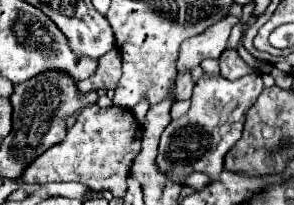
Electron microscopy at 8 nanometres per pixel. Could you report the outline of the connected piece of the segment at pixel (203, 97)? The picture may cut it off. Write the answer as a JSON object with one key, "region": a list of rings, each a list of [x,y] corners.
{"region":[[[259,72],[243,76],[239,80],[225,80],[221,74],[203,74],[193,88],[191,108],[185,116],[171,120],[159,140],[159,170],[169,182],[185,186],[185,178],[191,172],[203,172],[211,178],[223,172],[223,158],[229,148],[241,138],[245,112],[259,98],[263,80]]]}

